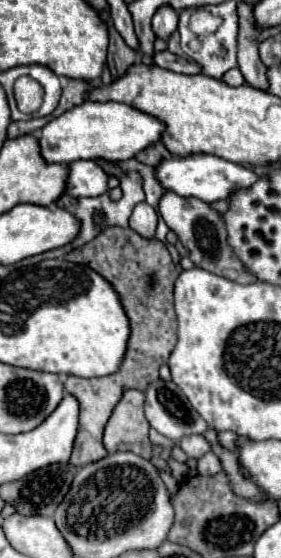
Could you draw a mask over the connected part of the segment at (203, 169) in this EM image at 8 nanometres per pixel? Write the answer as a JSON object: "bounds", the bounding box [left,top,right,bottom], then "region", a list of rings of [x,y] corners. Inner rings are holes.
{"bounds":[156,155,260,203],"region":[[[188,155],[188,157],[172,157],[170,161],[162,161],[156,169],[160,183],[182,195],[182,197],[198,197],[206,203],[214,203],[220,199],[230,199],[230,195],[238,189],[246,189],[252,187],[260,175],[256,175],[252,169],[240,165],[240,163],[232,163],[214,155]]]}

